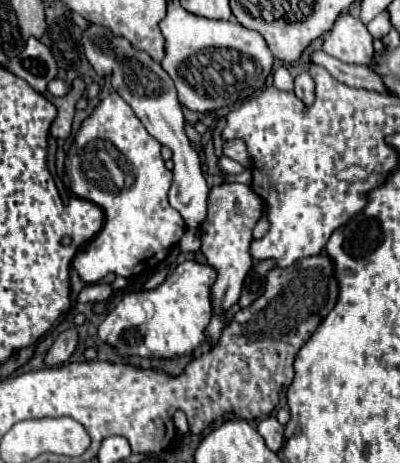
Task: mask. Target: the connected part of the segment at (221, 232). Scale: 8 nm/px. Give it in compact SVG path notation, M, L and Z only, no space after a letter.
M222 184L210 190L208 196L208 216L202 222L202 254L206 256L208 264L216 270L216 282L212 284L212 320L206 328L206 340L210 346L216 346L224 328L226 312L238 302L242 282L252 266L252 256L248 252L252 242L252 228L262 216L262 202L252 192L250 186L244 184Z

